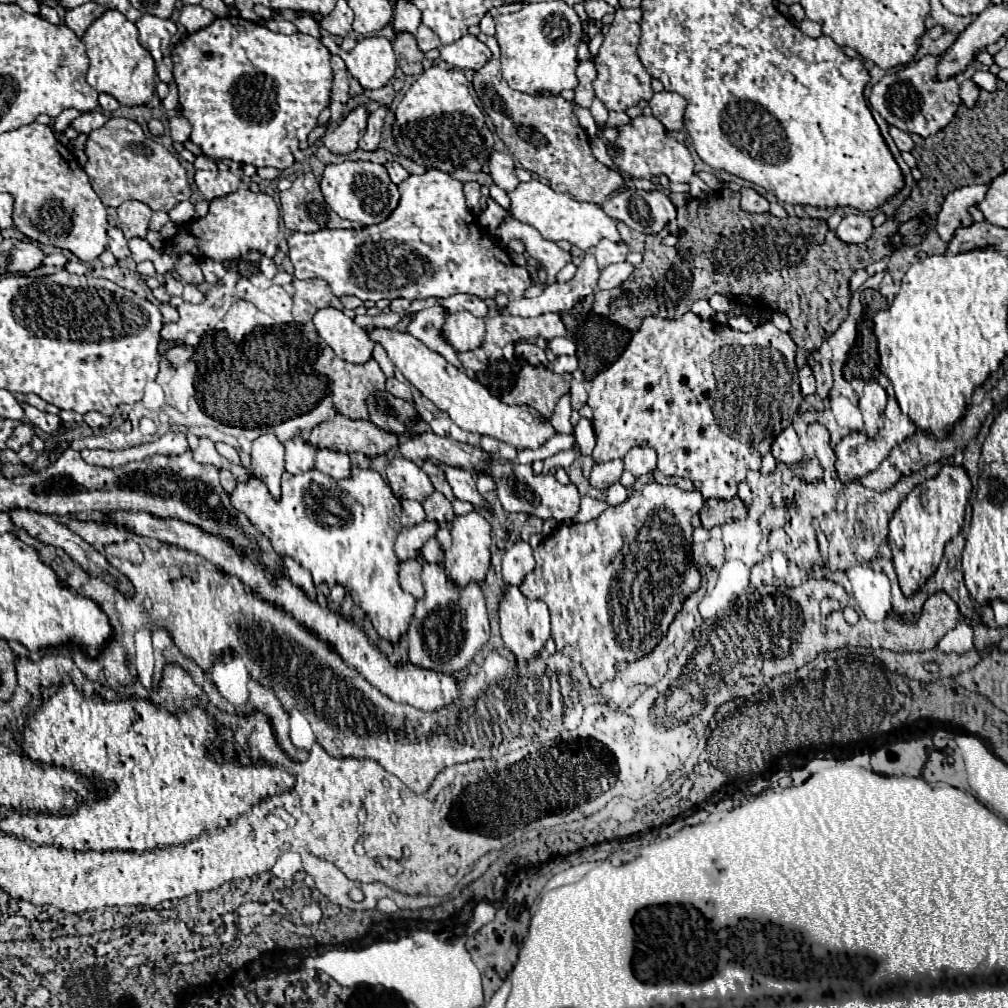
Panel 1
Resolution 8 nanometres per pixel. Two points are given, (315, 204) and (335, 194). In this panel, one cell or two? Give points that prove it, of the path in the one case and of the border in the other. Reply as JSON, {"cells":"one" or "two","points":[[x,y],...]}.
{"cells":"two","points":[[319,181],[328,206],[340,218],[354,222]]}

